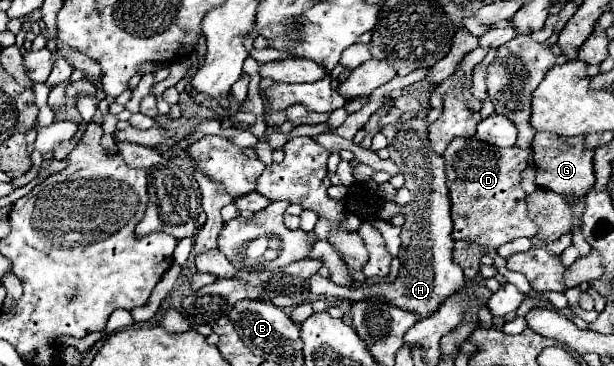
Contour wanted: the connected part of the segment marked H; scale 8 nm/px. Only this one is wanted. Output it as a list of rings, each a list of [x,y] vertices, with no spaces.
[[[411,118],[401,124],[391,124],[383,128],[383,134],[389,140],[389,158],[399,166],[405,176],[405,186],[411,192],[411,202],[397,208],[385,208],[385,202],[379,204],[377,212],[383,214],[385,220],[391,220],[395,214],[405,216],[405,224],[401,230],[401,268],[399,276],[391,284],[365,284],[357,290],[353,290],[351,300],[387,300],[387,304],[395,304],[399,308],[407,308],[409,312],[415,312],[417,316],[431,316],[435,312],[437,304],[447,300],[451,292],[459,292],[465,284],[463,270],[453,262],[453,244],[451,238],[453,222],[451,222],[451,200],[449,200],[449,188],[445,178],[445,164],[443,156],[437,156],[431,152],[431,146],[427,142],[427,120],[425,118]]]

